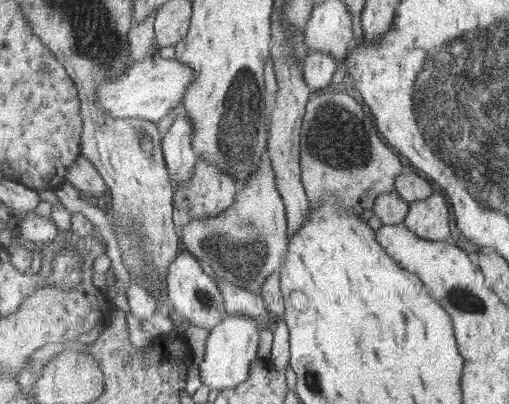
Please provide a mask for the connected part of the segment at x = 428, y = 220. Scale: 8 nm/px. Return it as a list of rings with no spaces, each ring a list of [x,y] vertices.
[[[433,190],[426,200],[412,204],[404,223],[424,240],[447,241],[452,230],[449,206],[447,196]]]

